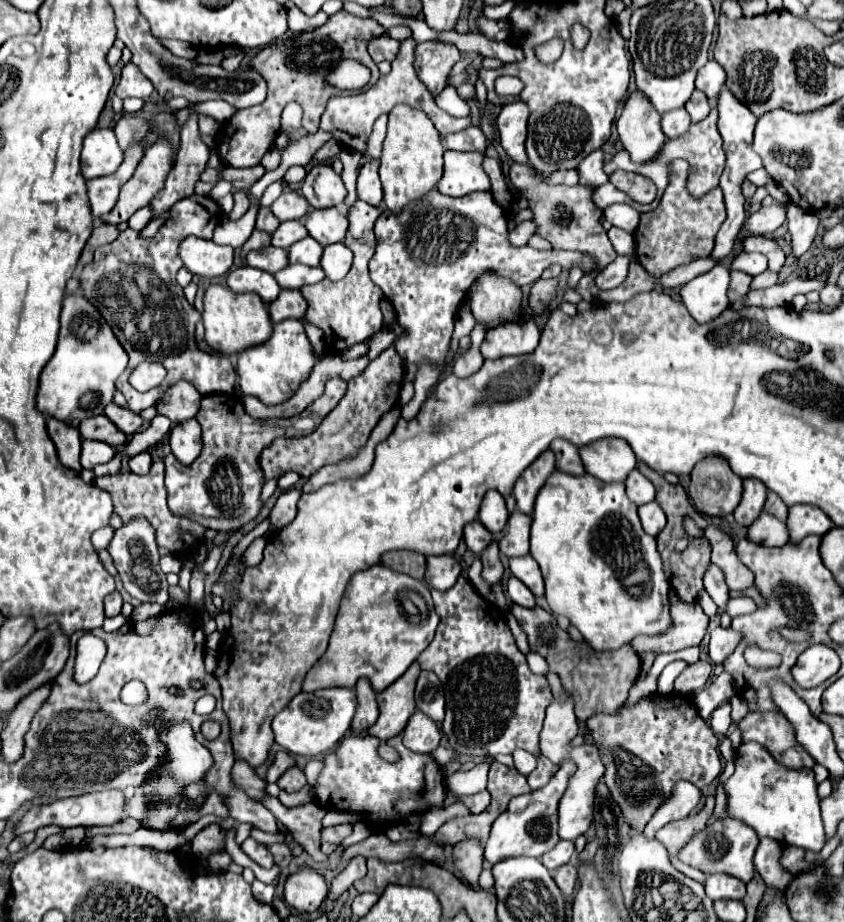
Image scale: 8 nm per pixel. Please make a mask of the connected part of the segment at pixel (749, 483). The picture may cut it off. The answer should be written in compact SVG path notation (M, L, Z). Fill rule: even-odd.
M743 479L743 497L733 513L735 521L743 527L749 527L763 511L765 497L767 497L767 487L759 479Z

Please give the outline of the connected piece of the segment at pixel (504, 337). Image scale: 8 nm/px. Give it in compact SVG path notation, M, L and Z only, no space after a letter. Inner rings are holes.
M527 321L525 325L505 325L491 329L483 343L481 343L481 355L485 359L499 359L507 355L525 355L531 353L539 345L541 333L533 321Z

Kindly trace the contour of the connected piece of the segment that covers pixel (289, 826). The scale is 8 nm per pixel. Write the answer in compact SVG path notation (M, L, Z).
M265 797L263 805L275 815L279 823L303 845L303 849L315 859L315 861L327 861L329 855L321 851L321 841L319 841L319 825L321 819L325 817L327 809L323 809L319 803L311 801L307 805L297 805L297 807L285 807L279 799L275 797Z

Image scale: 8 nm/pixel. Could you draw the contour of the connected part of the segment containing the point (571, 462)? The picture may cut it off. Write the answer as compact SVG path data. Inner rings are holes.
M555 439L551 443L551 449L553 449L555 457L557 457L557 469L559 471L569 473L569 475L583 475L585 473L579 451L575 449L575 445L571 445L569 441Z

